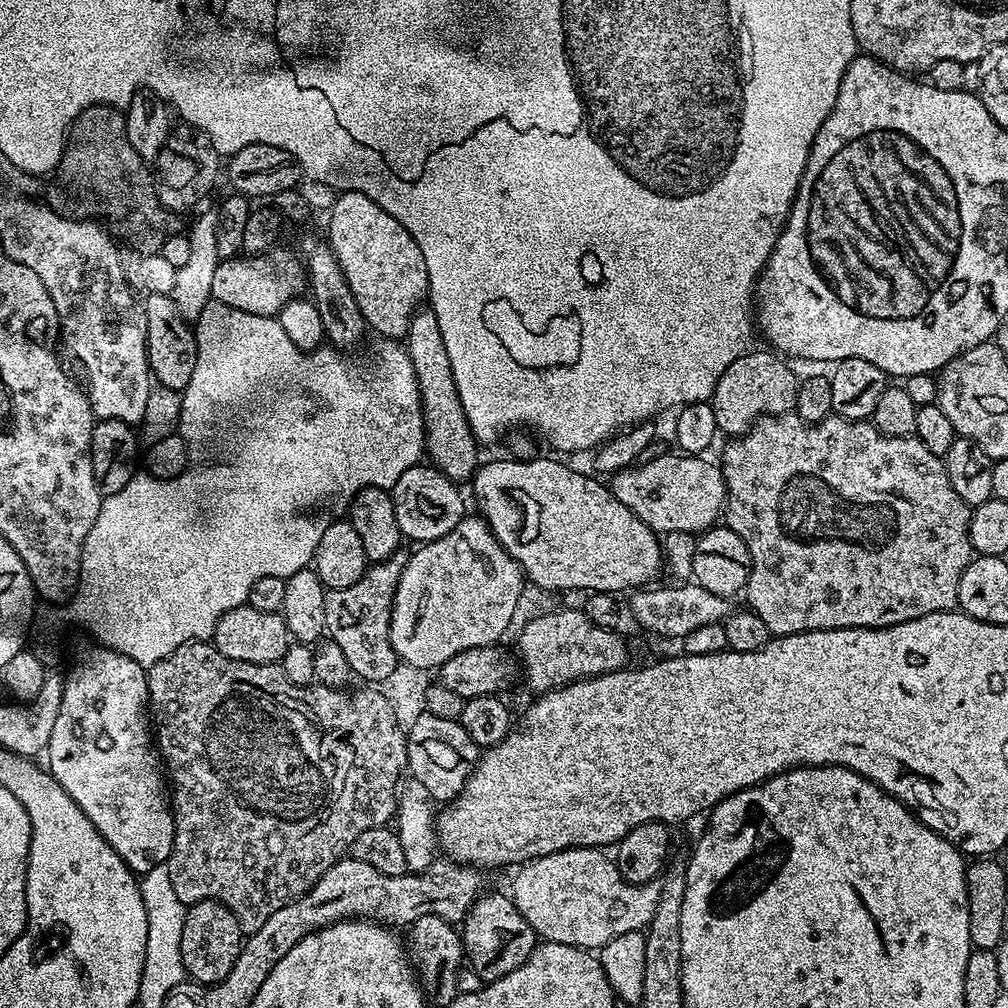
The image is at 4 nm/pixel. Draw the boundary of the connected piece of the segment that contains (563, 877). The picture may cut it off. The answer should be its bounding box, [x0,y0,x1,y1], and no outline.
[510,848,663,950]

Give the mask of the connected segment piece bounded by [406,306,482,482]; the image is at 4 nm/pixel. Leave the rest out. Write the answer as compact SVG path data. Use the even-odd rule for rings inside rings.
M421 306L412 315L406 337L406 347L420 391L420 409L424 415L424 447L427 459L431 467L446 474L446 478L457 482L471 481L476 474L476 469L482 463L482 457L480 457L482 448L475 434L472 433L472 427L466 418L466 410L462 410L462 402L458 398L458 386L454 382L454 370L450 370L450 358L446 354L446 342L442 342L442 330L438 326L438 318L431 306Z

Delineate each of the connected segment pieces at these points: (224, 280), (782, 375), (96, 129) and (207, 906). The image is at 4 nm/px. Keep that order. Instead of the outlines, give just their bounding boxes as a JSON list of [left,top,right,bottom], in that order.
[[212,246,306,316],[710,350,798,437],[42,104,173,254],[182,900,242,986]]

